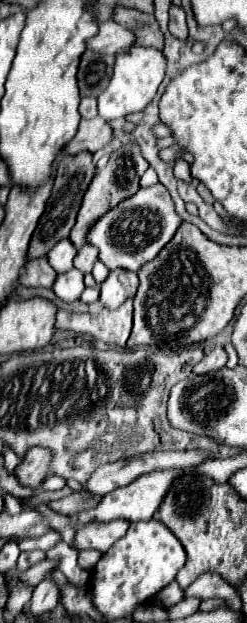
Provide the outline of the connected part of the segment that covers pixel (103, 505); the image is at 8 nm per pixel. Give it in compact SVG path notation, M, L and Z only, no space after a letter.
M161 470L161 472L151 472L151 474L145 474L145 476L139 476L135 482L131 482L129 486L123 486L123 488L117 488L113 490L111 494L103 496L99 500L97 506L93 508L87 508L87 510L81 510L79 512L79 518L77 518L77 524L79 526L87 526L89 522L111 522L115 518L123 518L123 520L129 520L129 522L137 522L137 520L151 520L153 512L159 508L159 504L163 502L169 486L173 484L173 480L177 476L181 476L185 472L181 470Z

